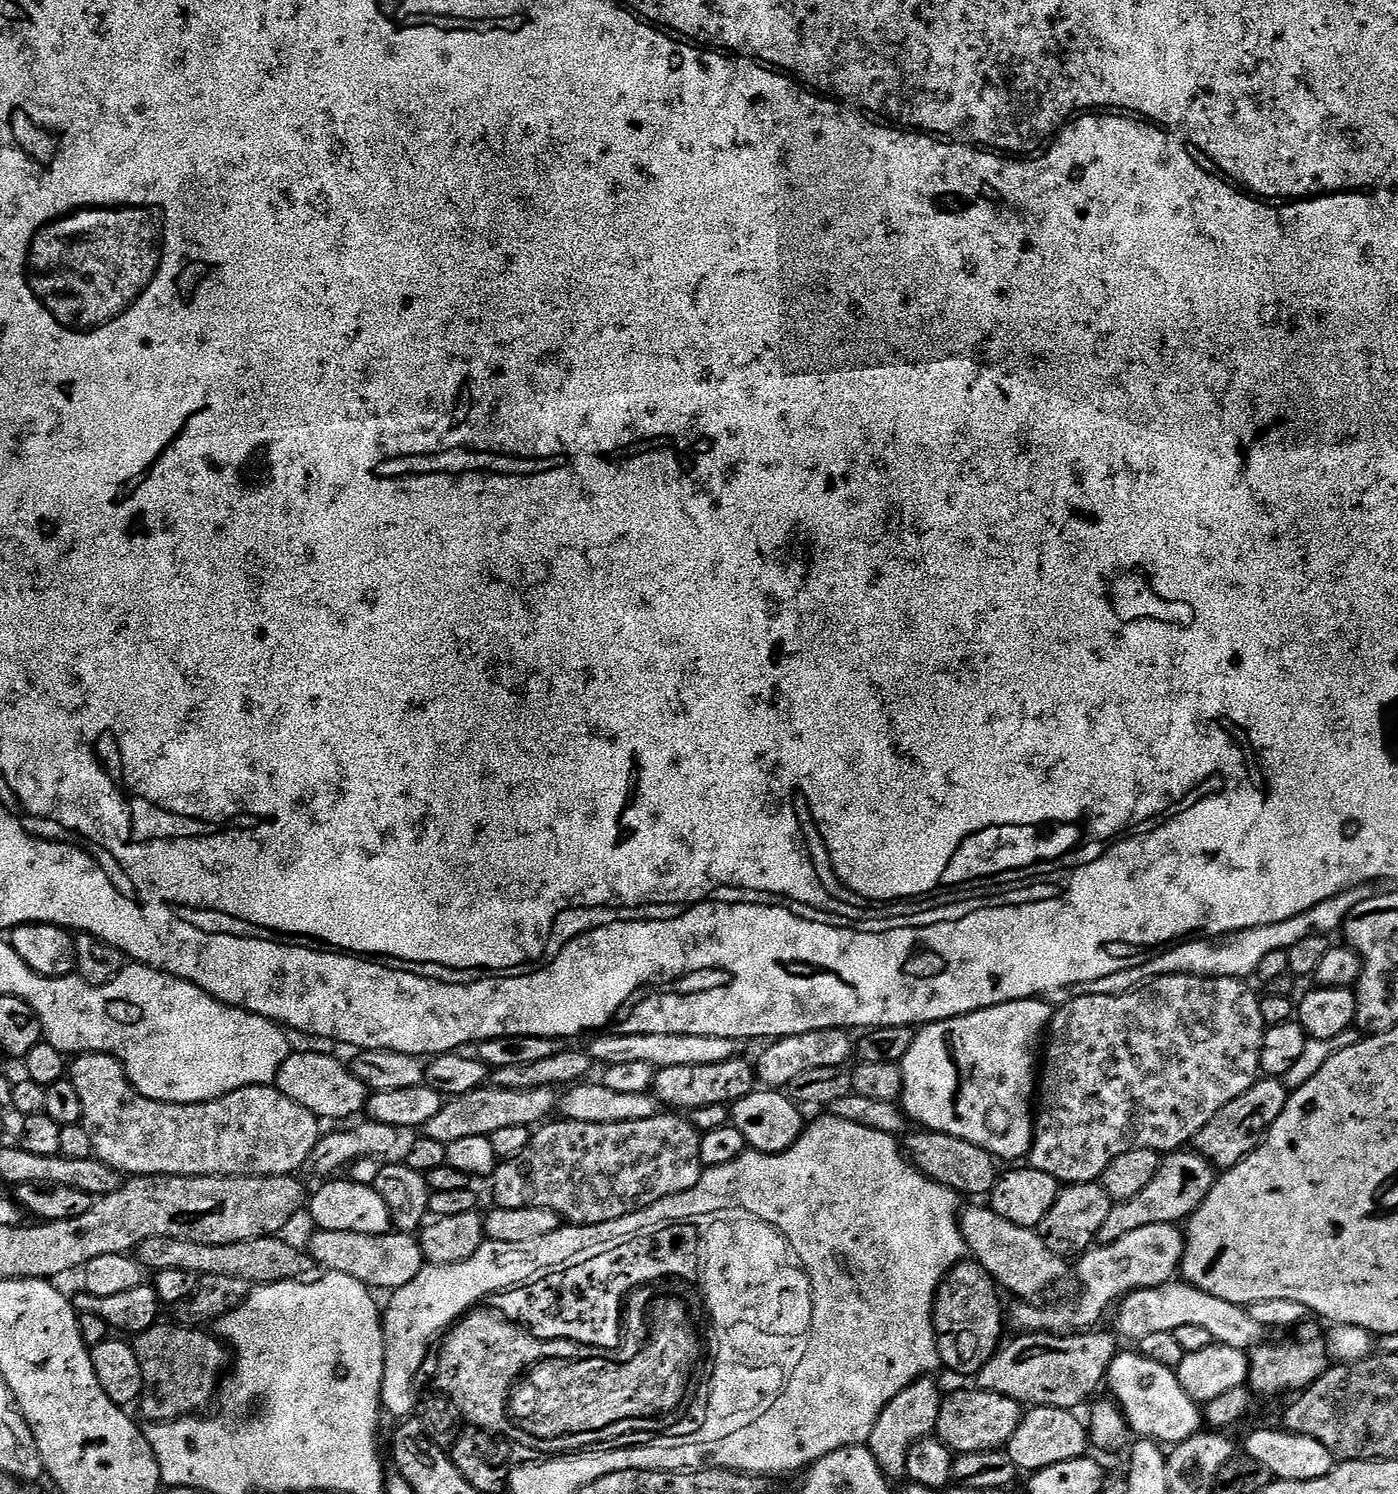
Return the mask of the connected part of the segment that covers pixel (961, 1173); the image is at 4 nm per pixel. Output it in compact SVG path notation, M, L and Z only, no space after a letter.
M927 1130L914 1132L907 1137L909 1140L908 1144L906 1140L906 1152L911 1163L915 1164L917 1170L924 1176L930 1177L931 1180L942 1186L953 1188L965 1197L987 1197L996 1188L996 1184L1002 1175L1002 1168L996 1157L990 1155L986 1150L982 1150L962 1138L954 1138L950 1134Z

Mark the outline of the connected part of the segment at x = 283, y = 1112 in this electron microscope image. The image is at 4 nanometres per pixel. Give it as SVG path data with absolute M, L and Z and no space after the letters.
M89 1052L80 1054L70 1064L70 1081L77 1088L78 1096L84 1107L83 1127L88 1127L88 1136L92 1139L92 1148L95 1159L110 1165L121 1174L133 1176L290 1176L299 1173L304 1163L313 1159L314 1153L322 1143L322 1131L320 1132L321 1117L315 1116L310 1110L306 1110L298 1102L286 1098L280 1089L275 1086L259 1084L253 1088L243 1088L237 1092L226 1094L220 1100L211 1100L205 1104L167 1104L146 1098L128 1081L128 1072L124 1065L115 1056L103 1056L101 1052Z

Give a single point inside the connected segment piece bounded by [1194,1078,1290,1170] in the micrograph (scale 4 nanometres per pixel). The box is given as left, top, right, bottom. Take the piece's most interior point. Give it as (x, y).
(1239, 1128)

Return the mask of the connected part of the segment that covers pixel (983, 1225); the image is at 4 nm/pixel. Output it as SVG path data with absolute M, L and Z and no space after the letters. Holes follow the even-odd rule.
M991 1206L963 1209L960 1229L967 1251L999 1284L1005 1293L1013 1292L1021 1301L1036 1302L1059 1280L1070 1276L1070 1264L1065 1257L1054 1254L1036 1228L1024 1228L1020 1224L1002 1218ZM1069 1264L1069 1268L1068 1268Z

